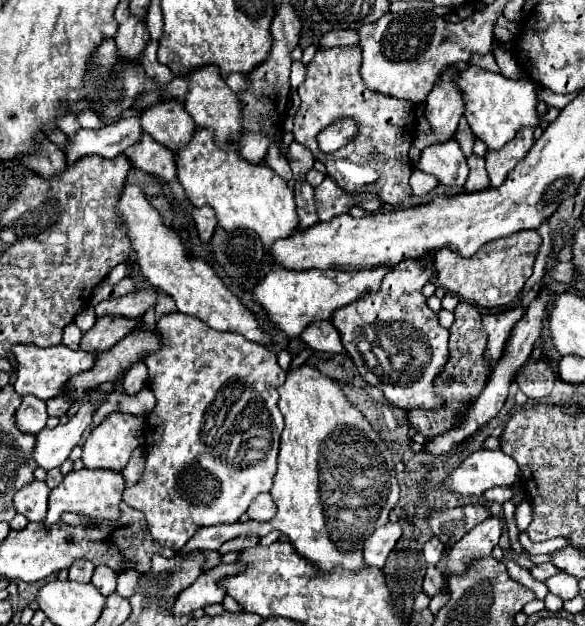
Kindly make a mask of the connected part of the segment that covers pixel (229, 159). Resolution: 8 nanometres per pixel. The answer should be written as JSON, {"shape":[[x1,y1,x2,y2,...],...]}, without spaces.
{"shape":[[197,128,189,144,175,152,175,158,177,178,185,188,187,198,197,206,211,206,217,212,221,228,229,232,237,228,253,230,261,236,265,248,269,248,277,238,291,236,297,228,299,218,295,212,293,190,269,166,247,162,235,144,221,148,215,144,213,132]]}

